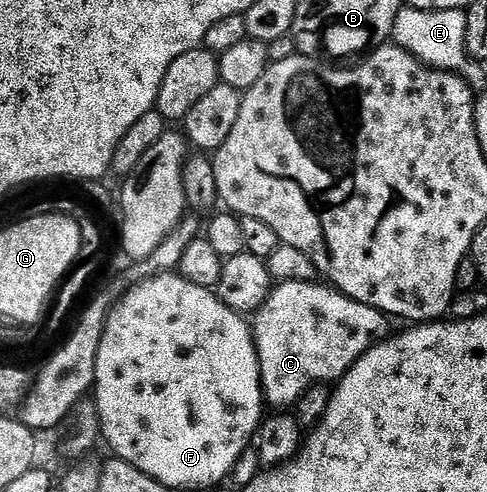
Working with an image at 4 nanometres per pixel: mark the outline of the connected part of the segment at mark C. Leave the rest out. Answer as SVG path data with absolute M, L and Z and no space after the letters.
M284 281L275 284L270 297L252 317L252 332L257 343L260 373L262 375L262 396L267 406L276 405L277 410L297 406L306 392L319 383L337 383L346 370L380 341L391 336L391 318L371 305L353 301L333 287L318 285L311 281Z

